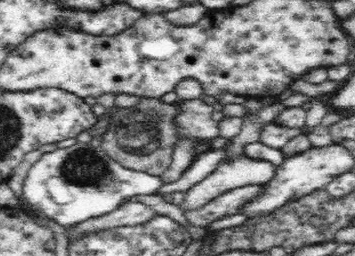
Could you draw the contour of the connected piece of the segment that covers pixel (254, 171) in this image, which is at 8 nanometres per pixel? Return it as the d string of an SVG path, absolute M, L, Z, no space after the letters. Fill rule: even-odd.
M238 154L222 162L216 171L195 183L184 192L178 209L186 213L192 209L202 209L222 193L246 185L262 185L274 177L277 165L264 159L256 159Z

